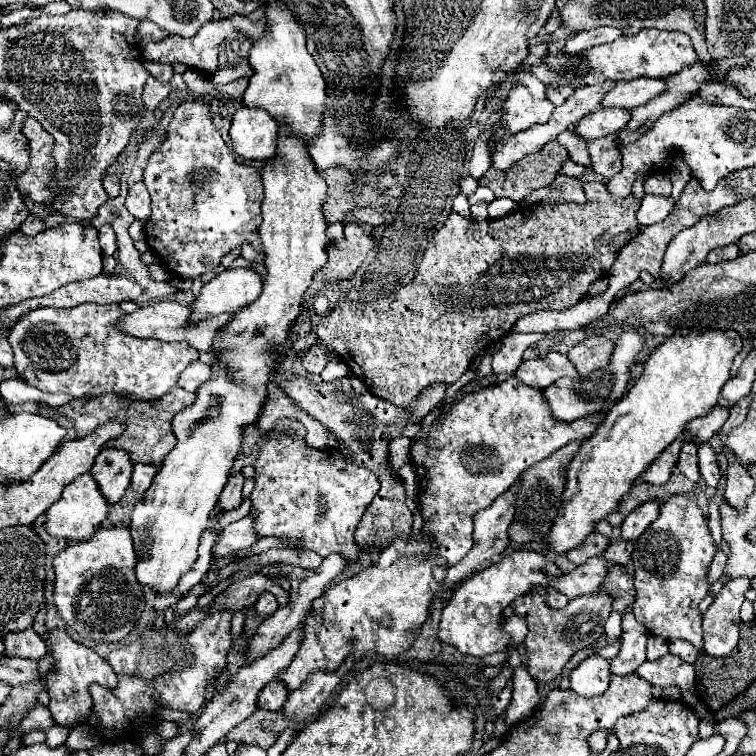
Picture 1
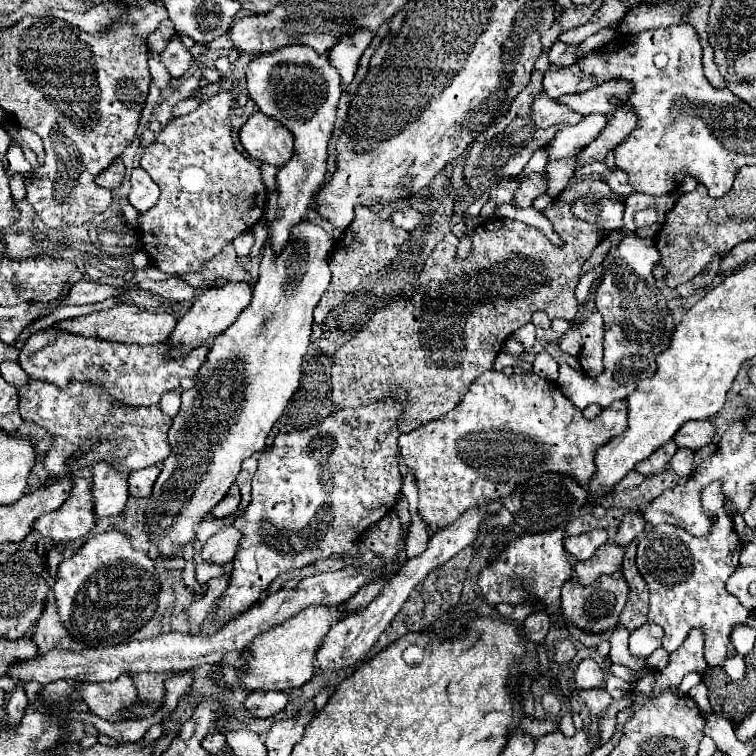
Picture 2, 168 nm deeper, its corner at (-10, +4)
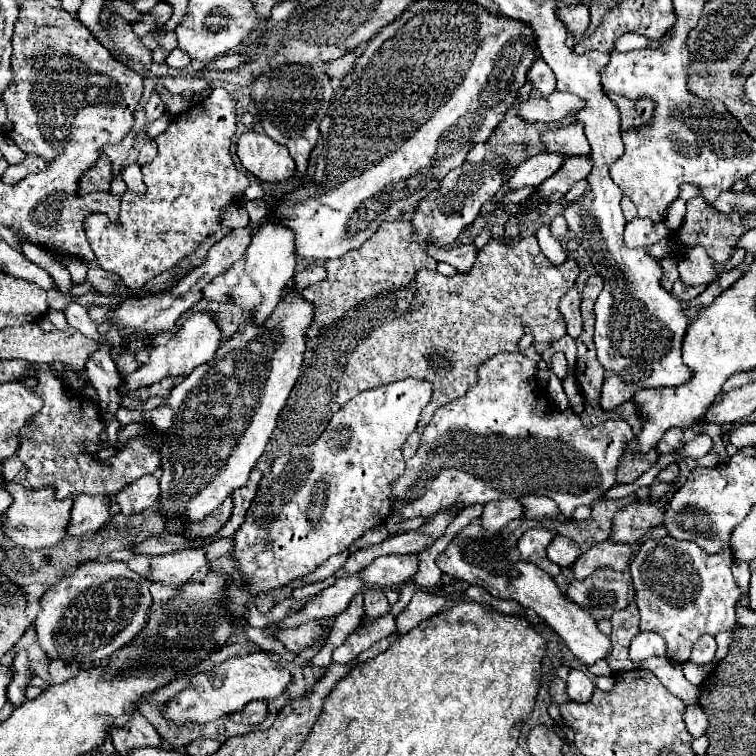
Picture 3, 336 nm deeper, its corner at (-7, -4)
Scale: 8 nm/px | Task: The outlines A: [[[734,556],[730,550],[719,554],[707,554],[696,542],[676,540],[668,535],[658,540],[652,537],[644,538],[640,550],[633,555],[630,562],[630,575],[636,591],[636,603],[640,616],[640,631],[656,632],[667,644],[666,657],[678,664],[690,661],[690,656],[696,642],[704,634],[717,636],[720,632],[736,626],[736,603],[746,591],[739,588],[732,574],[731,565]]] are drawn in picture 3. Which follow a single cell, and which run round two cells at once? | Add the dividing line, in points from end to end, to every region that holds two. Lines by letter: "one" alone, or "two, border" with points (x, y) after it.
A: one

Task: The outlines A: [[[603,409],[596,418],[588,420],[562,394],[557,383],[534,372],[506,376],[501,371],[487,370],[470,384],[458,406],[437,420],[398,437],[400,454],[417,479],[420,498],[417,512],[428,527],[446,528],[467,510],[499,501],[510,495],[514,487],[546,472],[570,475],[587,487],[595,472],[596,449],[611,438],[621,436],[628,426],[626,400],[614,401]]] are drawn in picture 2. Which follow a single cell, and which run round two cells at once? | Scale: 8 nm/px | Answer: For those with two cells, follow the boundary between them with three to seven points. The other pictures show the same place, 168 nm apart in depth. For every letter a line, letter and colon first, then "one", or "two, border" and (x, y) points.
A: one

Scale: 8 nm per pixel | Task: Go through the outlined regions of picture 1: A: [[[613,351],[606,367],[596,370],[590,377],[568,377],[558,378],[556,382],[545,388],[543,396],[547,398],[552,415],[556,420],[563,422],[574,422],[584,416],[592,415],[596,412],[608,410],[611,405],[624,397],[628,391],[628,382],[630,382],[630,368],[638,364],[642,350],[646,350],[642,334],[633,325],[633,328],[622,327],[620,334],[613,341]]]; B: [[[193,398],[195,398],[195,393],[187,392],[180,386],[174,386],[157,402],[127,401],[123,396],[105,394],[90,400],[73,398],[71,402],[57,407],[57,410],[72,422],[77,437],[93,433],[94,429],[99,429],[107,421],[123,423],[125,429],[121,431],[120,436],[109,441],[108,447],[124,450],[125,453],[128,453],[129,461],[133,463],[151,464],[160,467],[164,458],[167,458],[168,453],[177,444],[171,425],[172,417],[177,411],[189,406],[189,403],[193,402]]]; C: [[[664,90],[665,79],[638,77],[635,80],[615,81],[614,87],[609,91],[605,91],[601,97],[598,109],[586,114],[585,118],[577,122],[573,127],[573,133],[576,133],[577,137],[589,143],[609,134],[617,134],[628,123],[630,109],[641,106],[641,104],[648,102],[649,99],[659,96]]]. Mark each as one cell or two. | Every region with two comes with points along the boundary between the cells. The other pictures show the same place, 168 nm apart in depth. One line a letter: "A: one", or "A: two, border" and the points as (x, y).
A: one
B: one
C: two, border (598, 108), (614, 108), (629, 109)

